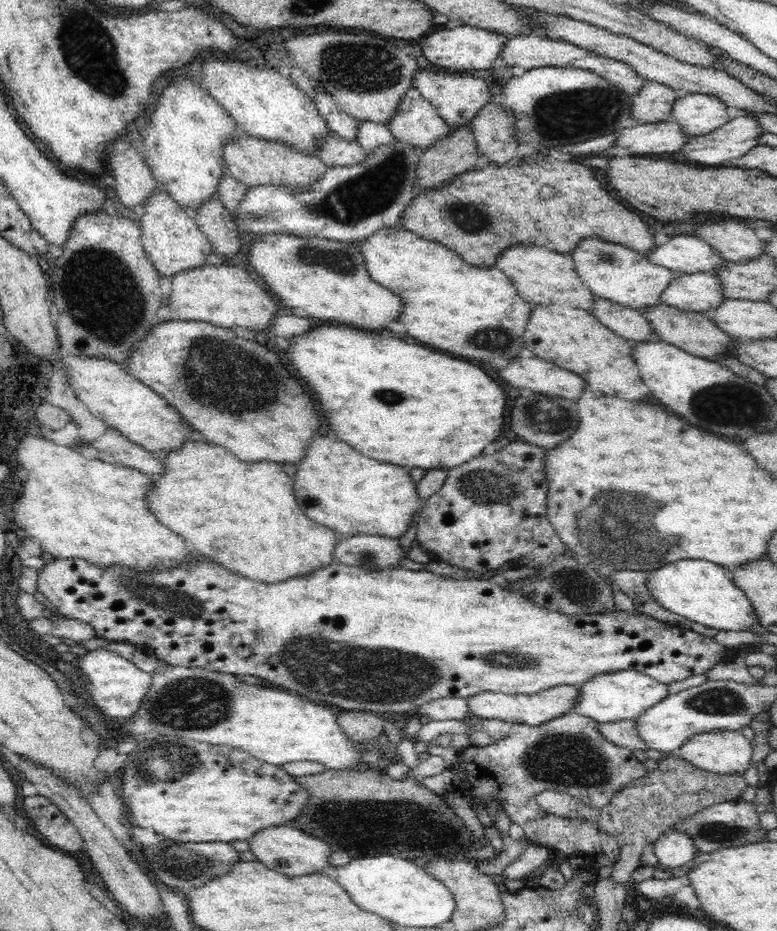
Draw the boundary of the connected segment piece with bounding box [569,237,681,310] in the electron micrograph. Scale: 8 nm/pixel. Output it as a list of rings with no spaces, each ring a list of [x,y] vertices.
[[[598,237],[581,240],[569,258],[574,263],[578,278],[596,297],[617,302],[622,306],[643,310],[660,304],[660,294],[681,272],[672,272],[664,266],[656,266],[646,256],[620,243],[613,243]]]

